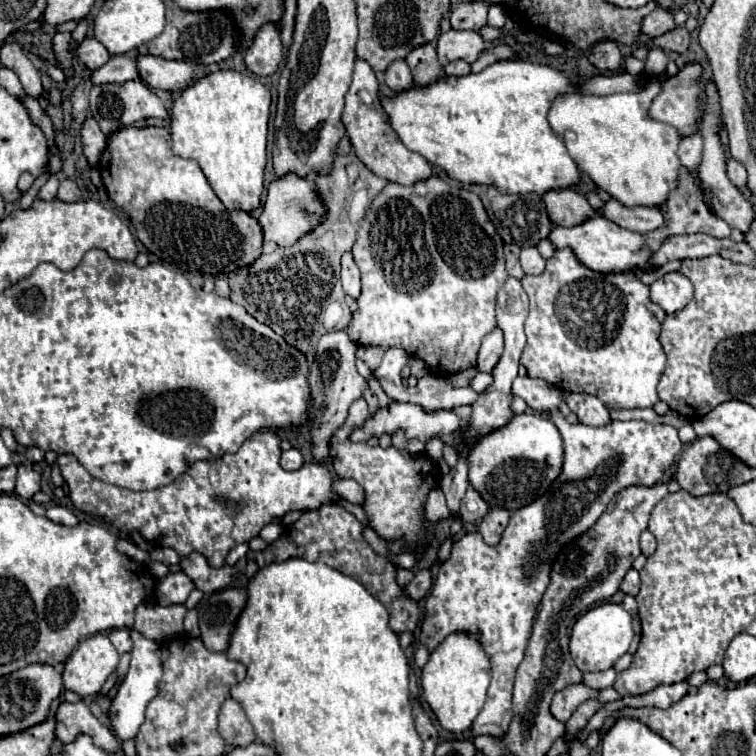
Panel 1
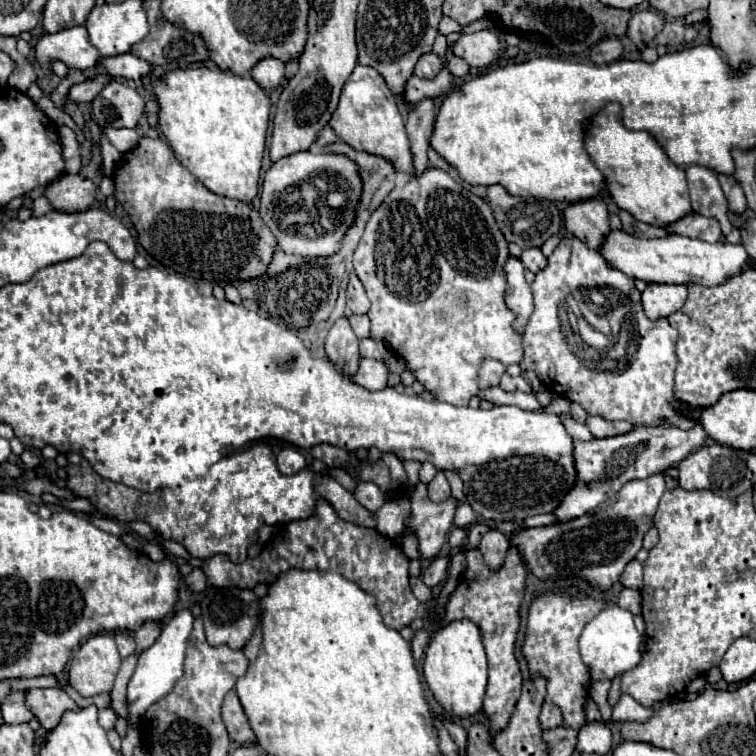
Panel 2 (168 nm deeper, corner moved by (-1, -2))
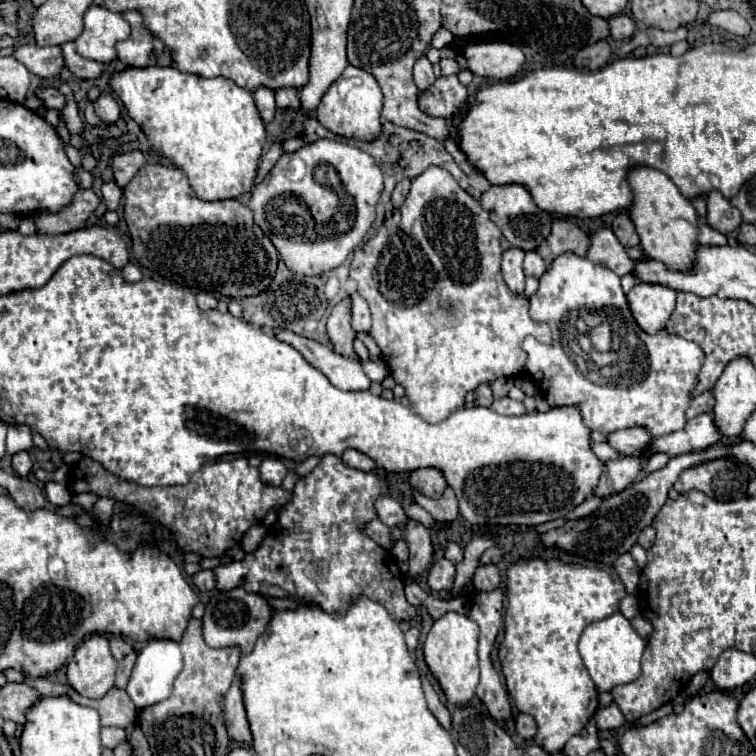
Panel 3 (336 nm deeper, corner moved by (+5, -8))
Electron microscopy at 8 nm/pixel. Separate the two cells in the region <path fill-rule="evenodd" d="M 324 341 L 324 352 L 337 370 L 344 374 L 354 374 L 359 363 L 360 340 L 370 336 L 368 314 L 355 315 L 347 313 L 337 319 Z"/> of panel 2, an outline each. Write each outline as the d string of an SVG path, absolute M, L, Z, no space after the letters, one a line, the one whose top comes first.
M347 313L349 322L352 323L352 329L357 335L357 338L362 340L369 338L370 336L370 320L368 314L355 315Z
M348 316L337 319L328 334L324 341L324 352L328 359L337 370L346 375L354 374L359 363L360 339L355 335Z

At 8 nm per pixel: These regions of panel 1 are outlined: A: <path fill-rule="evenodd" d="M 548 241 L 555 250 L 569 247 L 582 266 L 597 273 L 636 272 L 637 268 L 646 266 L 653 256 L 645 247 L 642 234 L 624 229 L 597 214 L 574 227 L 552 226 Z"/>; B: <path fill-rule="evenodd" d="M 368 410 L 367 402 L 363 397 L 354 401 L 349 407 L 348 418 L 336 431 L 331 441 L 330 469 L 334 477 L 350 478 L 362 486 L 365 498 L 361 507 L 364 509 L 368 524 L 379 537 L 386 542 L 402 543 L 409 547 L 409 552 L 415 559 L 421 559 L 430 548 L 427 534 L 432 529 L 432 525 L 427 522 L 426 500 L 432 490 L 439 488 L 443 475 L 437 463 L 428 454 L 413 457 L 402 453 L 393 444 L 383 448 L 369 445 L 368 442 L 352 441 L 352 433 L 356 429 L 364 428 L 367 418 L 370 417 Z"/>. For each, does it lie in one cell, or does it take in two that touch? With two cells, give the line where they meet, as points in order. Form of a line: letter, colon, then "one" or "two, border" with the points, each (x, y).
A: one
B: one

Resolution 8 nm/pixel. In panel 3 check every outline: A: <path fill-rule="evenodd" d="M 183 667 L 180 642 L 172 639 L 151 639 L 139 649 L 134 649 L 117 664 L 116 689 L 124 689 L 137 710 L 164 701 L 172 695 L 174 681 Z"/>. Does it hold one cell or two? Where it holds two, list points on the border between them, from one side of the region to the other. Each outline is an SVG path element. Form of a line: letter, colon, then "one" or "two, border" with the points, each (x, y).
A: two, border (138, 649), (136, 660), (125, 687), (126, 689)

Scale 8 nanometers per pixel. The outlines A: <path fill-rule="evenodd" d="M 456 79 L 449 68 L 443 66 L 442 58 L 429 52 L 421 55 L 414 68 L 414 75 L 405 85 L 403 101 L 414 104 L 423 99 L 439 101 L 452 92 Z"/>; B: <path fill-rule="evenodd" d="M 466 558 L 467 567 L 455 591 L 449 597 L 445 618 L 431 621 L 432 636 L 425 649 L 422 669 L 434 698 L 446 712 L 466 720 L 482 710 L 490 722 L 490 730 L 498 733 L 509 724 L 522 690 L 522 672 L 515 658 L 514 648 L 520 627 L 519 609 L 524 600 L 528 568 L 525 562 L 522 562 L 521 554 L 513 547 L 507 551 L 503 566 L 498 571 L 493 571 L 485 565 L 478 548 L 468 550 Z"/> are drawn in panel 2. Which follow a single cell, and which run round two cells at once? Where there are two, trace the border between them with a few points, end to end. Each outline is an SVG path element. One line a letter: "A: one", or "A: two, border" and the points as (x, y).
A: two, border (444, 66), (433, 78), (421, 78), (414, 75)
B: two, border (431, 631), (459, 618), (468, 618), (478, 628), (487, 660), (482, 709)

